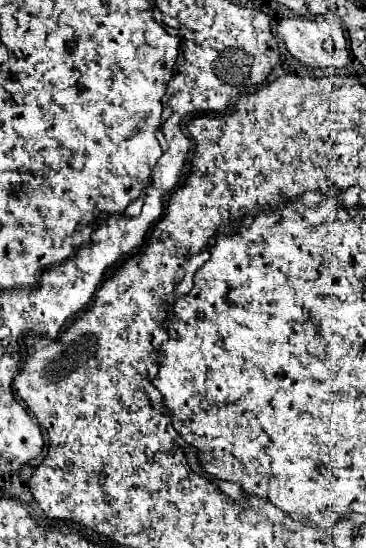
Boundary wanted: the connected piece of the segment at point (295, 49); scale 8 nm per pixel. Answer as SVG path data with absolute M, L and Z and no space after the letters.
M286 18L278 26L280 36L284 38L284 44L288 52L302 64L312 68L344 68L348 64L350 54L348 42L344 38L342 22L338 20L310 20L310 18Z

